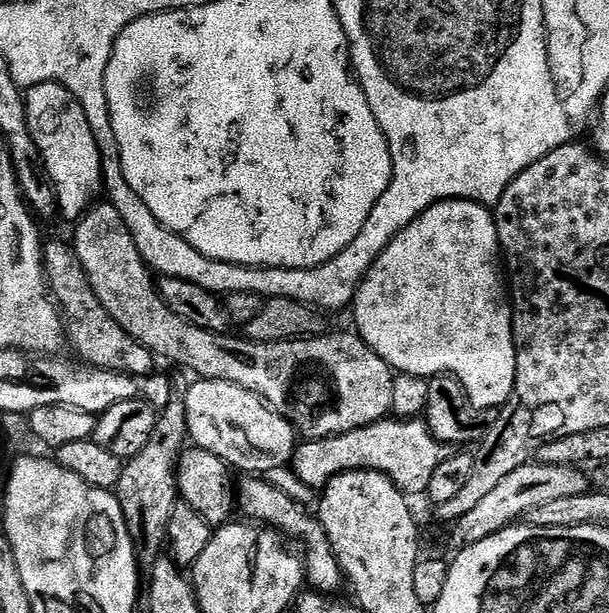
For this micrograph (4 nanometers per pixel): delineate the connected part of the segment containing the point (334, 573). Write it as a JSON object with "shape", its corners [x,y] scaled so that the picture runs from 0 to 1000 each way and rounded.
{"shape":[[[406,777],[401,786],[394,785],[389,793],[389,825],[396,834],[397,843],[419,855],[430,855],[453,868],[463,868],[466,873],[479,871],[484,878],[493,878],[504,889],[504,904],[501,902],[501,943],[512,964],[548,971],[550,962],[558,954],[565,954],[567,945],[563,928],[553,920],[550,902],[540,887],[530,858],[522,843],[504,840],[504,832],[491,819],[483,819],[468,801],[448,788],[438,786],[432,777]]]}

